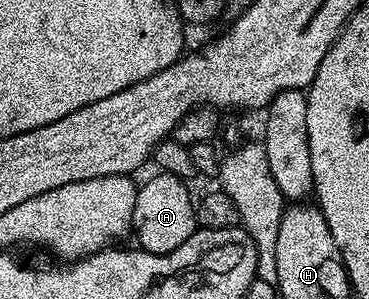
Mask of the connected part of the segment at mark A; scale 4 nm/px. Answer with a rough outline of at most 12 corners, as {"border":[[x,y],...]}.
{"border":[[164,172],[139,186],[132,233],[168,254],[197,229],[186,181]]}

